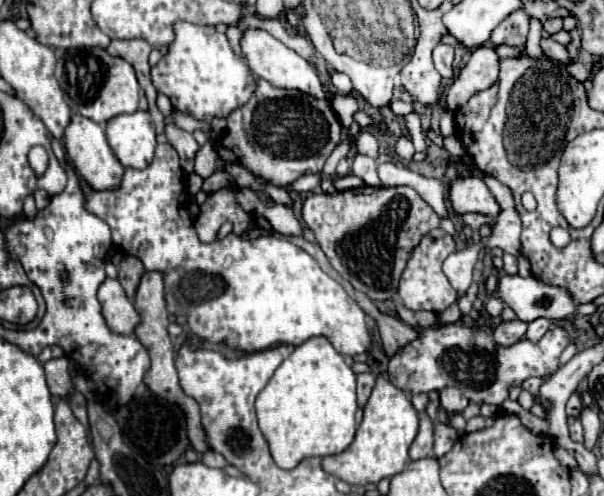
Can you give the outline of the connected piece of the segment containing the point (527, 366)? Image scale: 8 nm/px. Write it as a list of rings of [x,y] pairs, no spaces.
[[[463,324],[427,328],[415,342],[405,346],[389,360],[389,380],[409,394],[455,386],[463,390],[467,400],[475,404],[487,402],[501,406],[509,396],[509,388],[523,384],[525,378],[545,378],[553,374],[559,368],[559,356],[567,344],[569,334],[563,328],[549,330],[537,344],[519,340],[507,348],[501,348],[493,342],[489,328],[467,328]]]

